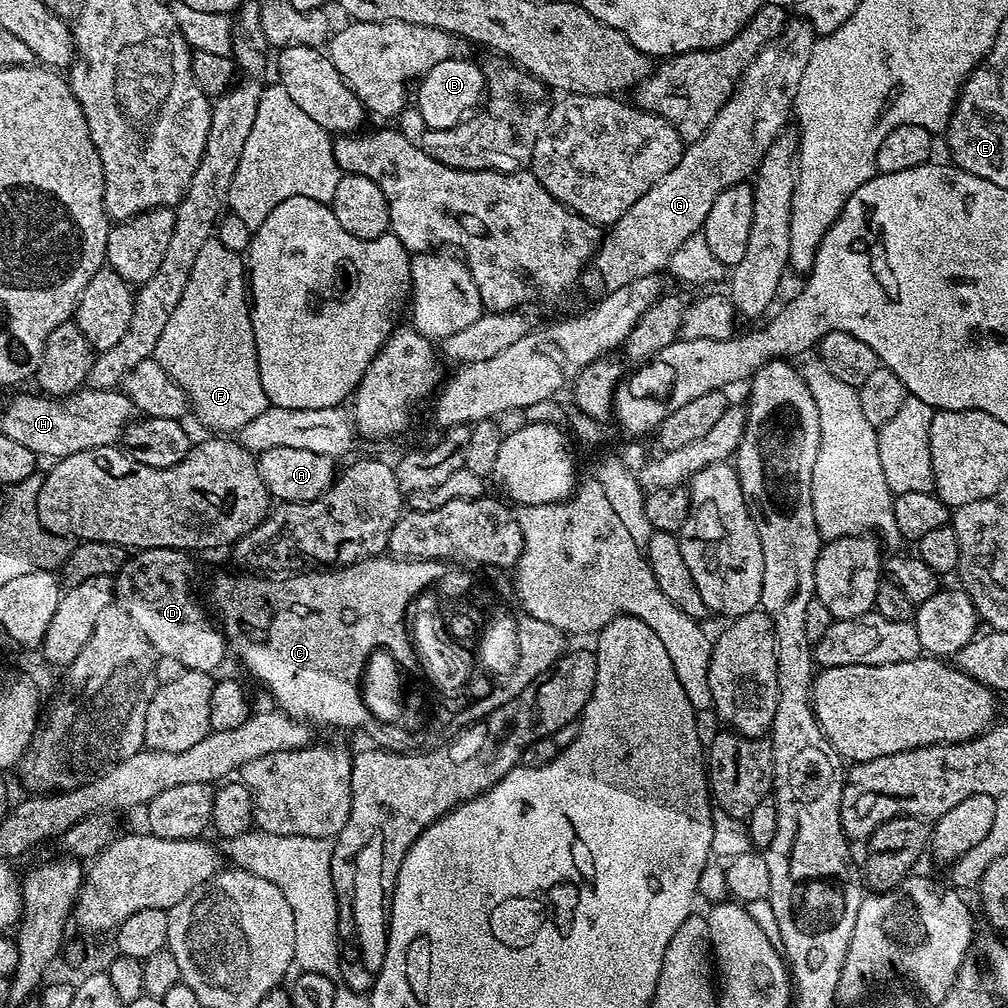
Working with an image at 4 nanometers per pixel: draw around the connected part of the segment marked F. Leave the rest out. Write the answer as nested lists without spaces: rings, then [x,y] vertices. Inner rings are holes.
[[[219,238],[208,240],[198,258],[194,258],[194,268],[190,270],[189,281],[182,290],[182,298],[170,320],[158,337],[154,359],[178,386],[188,395],[191,415],[197,416],[212,434],[236,434],[246,422],[254,422],[258,414],[269,408],[266,390],[262,390],[262,378],[258,374],[258,354],[254,346],[254,330],[250,311],[250,288],[246,283],[246,260],[241,253],[226,250]]]

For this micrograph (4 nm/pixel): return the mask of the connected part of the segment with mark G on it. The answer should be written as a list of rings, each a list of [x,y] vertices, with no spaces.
[[[789,19],[784,29],[750,62],[748,69],[740,75],[740,81],[732,96],[718,110],[714,122],[710,122],[702,138],[691,141],[685,147],[682,158],[666,178],[662,178],[616,224],[607,229],[606,235],[600,241],[595,256],[582,273],[582,285],[588,292],[603,294],[618,290],[618,286],[626,286],[626,282],[634,282],[634,278],[646,278],[663,273],[670,262],[670,254],[690,238],[690,234],[701,231],[706,222],[706,214],[710,214],[710,206],[714,206],[714,198],[723,196],[727,188],[736,188],[744,179],[751,177],[759,168],[766,150],[770,150],[776,137],[789,127],[790,117],[796,106],[798,82],[802,82],[802,74],[810,63],[810,54],[817,42],[816,32],[805,20]]]

